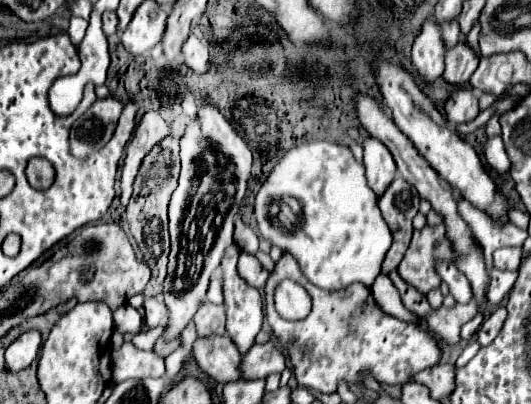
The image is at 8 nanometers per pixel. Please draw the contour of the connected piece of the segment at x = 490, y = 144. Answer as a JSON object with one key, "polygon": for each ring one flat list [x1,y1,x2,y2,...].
{"polygon":[[493,136,493,138,487,138,485,146,483,146,483,156,485,156,485,162,491,170,503,174,509,170,509,158,505,154,505,148,503,148,503,141,501,136]]}

